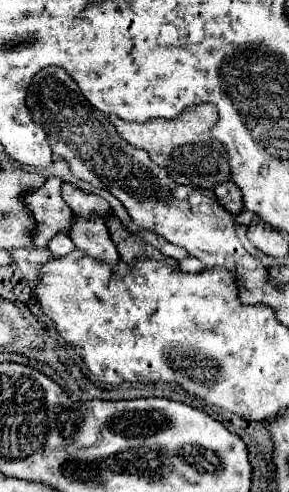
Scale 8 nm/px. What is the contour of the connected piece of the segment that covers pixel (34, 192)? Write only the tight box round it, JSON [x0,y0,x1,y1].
[23,177,73,247]

